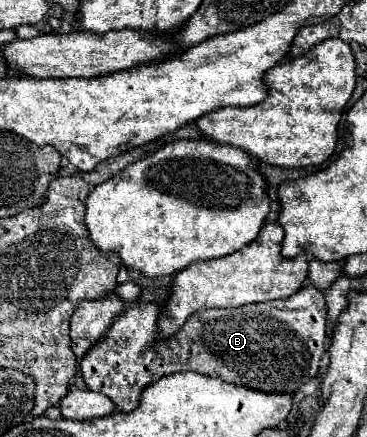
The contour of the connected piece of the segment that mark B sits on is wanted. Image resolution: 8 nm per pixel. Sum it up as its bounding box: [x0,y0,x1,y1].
[80,285,326,411]

